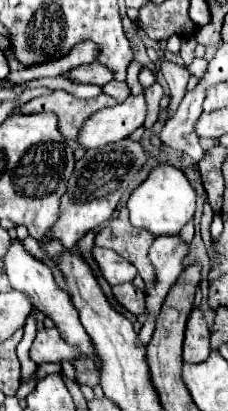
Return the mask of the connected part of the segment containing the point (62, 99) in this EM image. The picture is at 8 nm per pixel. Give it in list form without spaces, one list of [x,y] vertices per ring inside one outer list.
[[[54,91],[52,95],[46,95],[46,97],[36,97],[24,105],[20,105],[16,109],[16,113],[22,113],[22,115],[32,115],[32,113],[42,113],[42,111],[50,111],[58,117],[58,129],[60,133],[64,135],[66,141],[72,141],[76,139],[84,119],[88,119],[88,115],[92,115],[94,111],[98,109],[104,109],[104,107],[112,107],[116,105],[116,101],[102,93],[94,99],[78,99],[66,91]]]

